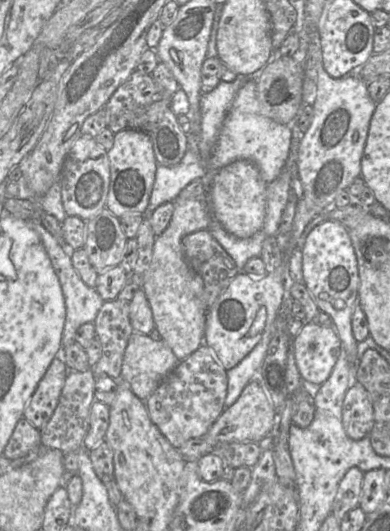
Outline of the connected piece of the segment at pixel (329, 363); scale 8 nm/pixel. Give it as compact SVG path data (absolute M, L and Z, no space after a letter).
M302 321L303 326L293 337L296 365L305 381L321 385L338 359L341 341L333 327Z

